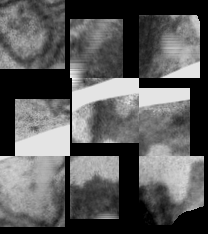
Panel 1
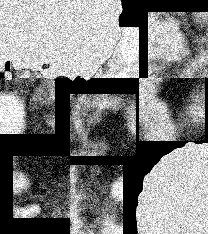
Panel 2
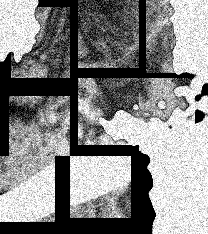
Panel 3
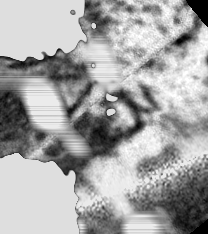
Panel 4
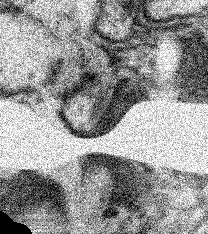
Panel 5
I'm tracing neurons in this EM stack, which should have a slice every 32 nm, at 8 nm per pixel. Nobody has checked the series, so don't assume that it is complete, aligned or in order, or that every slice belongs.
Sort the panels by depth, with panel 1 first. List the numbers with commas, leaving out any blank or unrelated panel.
1, 2, 3, 4, 5

